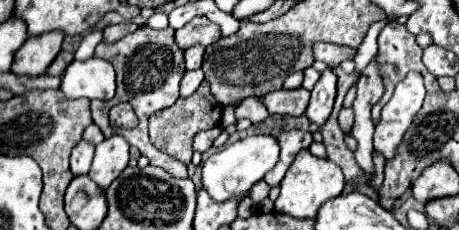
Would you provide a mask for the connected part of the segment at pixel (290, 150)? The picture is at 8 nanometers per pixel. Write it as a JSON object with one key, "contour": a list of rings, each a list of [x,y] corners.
{"contour":[[[290,129],[290,131],[282,131],[276,135],[276,141],[280,145],[280,159],[276,163],[276,167],[272,169],[272,173],[264,175],[264,181],[270,187],[280,185],[286,169],[290,167],[290,163],[294,161],[294,157],[298,155],[298,151],[308,149],[313,141],[312,133],[306,131],[298,131],[298,129]]]}

